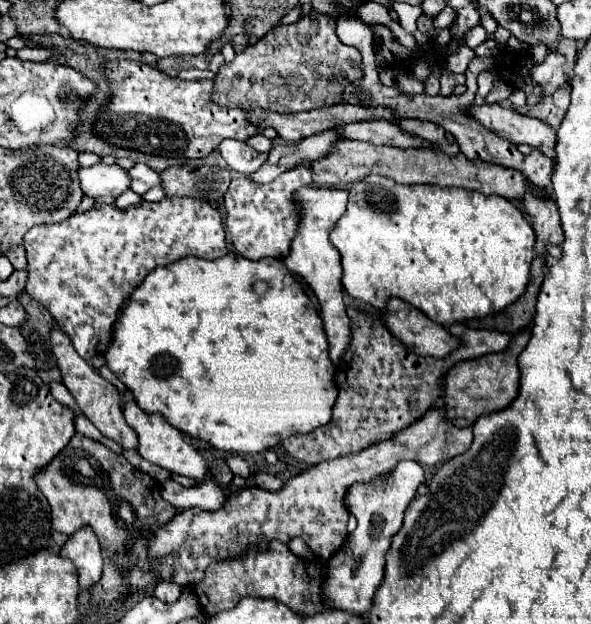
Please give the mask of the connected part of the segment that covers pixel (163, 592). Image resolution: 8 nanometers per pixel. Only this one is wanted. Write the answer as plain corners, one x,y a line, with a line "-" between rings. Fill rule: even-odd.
159,581
159,585
155,587
155,597
165,601
165,603
175,601
179,597
179,593
181,593
181,587
171,583
171,581

